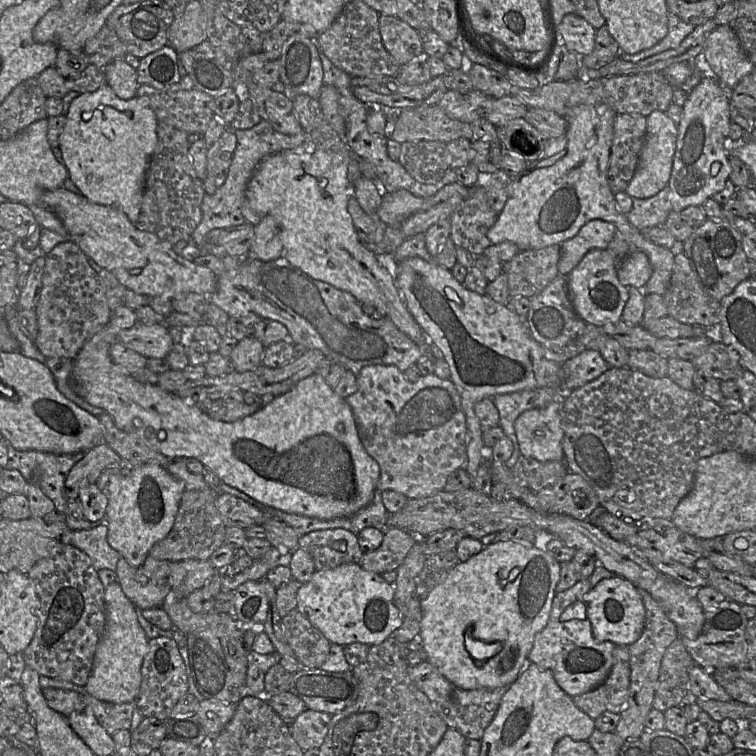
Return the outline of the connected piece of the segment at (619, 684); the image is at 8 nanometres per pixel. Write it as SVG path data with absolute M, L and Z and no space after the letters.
M617 646L609 675L593 690L573 697L574 704L592 719L604 712L620 713L630 689L630 655L628 646Z

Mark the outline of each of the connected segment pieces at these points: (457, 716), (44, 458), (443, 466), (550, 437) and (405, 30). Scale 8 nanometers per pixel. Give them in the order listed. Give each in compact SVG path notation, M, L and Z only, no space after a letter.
M428 660L408 666L408 674L416 687L422 691L435 711L446 722L448 727L459 731L466 739L481 740L485 729L492 722L507 687L494 689L464 690L447 680Z
M9 445L5 468L18 470L27 481L35 482L53 501L56 511L66 516L69 499L66 495L65 480L84 453L53 454L41 451L18 451Z
M369 365L360 371L357 376L357 384L357 391L347 397L346 401L352 410L358 434L365 450L379 464L380 477L376 486L377 491L393 490L405 495L410 500L422 499L443 491L452 473L457 469L464 468L467 461L467 447L469 443L469 431L461 398L451 379L441 379L434 374L430 374L422 375L417 381L411 382L394 365Z
M549 405L527 410L515 420L514 428L522 456L541 462L564 460L559 411Z
M380 15L379 31L386 50L400 66L422 55L419 32L406 22L393 16Z

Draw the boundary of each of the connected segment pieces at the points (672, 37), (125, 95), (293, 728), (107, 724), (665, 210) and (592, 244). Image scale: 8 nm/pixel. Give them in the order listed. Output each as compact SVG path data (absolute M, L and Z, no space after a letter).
M668 12L668 33L654 46L636 54L627 54L620 51L619 59L628 62L638 62L661 52L677 48L696 26L680 19L677 15Z
M123 59L112 60L103 71L107 85L119 98L128 100L137 96L137 70Z
M305 710L289 723L290 733L303 751L320 748L329 728L331 715Z
M88 693L84 694L85 709L87 714L93 714L98 723L109 735L119 730L129 730L132 722L133 710L136 705L129 703L111 703L98 700Z
M668 185L650 198L633 198L632 209L626 214L630 223L639 230L663 226L672 211Z
M601 219L585 223L578 233L561 243L559 274L567 276L591 249L606 249L613 240L616 227L613 223Z

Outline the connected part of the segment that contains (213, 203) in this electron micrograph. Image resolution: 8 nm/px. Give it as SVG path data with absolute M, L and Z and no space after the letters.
M263 119L250 129L234 130L234 132L237 138L237 147L225 182L217 188L215 193L206 193L204 195L202 218L191 236L191 244L194 247L194 251L200 251L204 255L222 255L221 247L205 241L208 232L213 229L230 228L247 222L241 209L245 200L248 183L261 160L275 153L294 150L296 148L307 148L306 133L298 135L282 134Z

